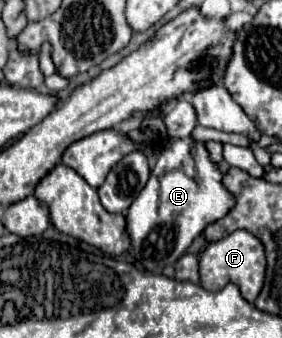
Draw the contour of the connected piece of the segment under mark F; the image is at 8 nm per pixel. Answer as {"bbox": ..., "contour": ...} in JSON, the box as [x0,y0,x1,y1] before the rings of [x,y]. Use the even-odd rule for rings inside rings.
{"bbox":[200,230,266,302],"contour":[[[236,230],[234,234],[208,244],[200,254],[200,286],[210,292],[222,290],[228,282],[234,282],[240,288],[240,294],[248,302],[254,302],[264,284],[264,272],[266,272],[266,258],[262,242],[246,230]]]}

